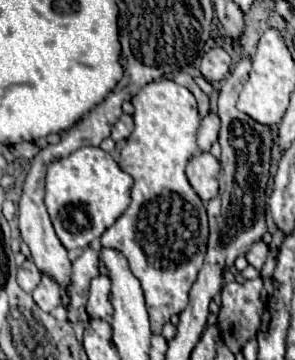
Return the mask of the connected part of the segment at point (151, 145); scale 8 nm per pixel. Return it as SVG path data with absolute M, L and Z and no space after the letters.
M173 80L147 84L131 102L135 106L135 130L119 158L121 170L135 180L131 204L101 236L101 244L119 250L127 258L145 294L151 332L161 334L163 324L187 306L189 288L205 258L207 212L185 176L189 158L199 152L197 130L201 116L195 96Z

